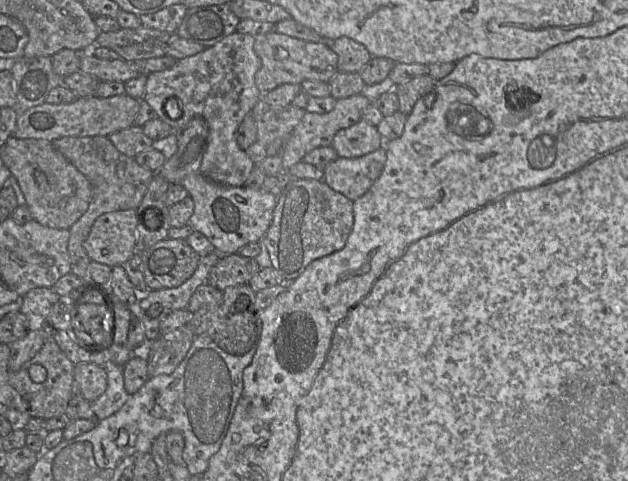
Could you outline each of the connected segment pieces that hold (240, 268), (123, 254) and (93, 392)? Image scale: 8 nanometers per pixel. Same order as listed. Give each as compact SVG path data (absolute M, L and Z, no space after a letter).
M239 253L221 254L219 261L211 268L207 282L224 291L232 286L248 284L260 269L255 258Z
M137 209L102 214L94 222L84 242L92 261L115 267L137 252Z
M94 362L75 366L75 390L90 403L98 399L107 388L107 373L103 365Z

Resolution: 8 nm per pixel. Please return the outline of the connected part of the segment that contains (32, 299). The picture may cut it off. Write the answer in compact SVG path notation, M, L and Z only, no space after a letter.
M47 287L31 289L21 297L20 311L26 317L29 331L46 326L46 321L60 297L52 288Z

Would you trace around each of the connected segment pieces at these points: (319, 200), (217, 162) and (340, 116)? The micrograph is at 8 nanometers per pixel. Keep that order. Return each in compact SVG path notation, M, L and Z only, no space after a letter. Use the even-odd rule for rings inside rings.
M291 179L277 198L273 221L265 233L265 245L272 267L290 282L314 260L342 249L354 226L353 201L330 188L324 180Z
M235 31L215 45L206 47L193 56L178 60L172 68L150 73L146 77L143 100L155 110L157 117L174 129L174 132L176 132L176 129L184 127L194 117L203 117L207 121L209 143L199 172L205 177L226 186L245 185L249 174L256 166L247 155L246 150L237 142L237 129L240 123L247 114L252 114L254 106L263 95L255 82L255 74L261 67L261 60L255 53L254 42L254 36ZM172 98L182 100L181 109L172 108L171 102L168 105L168 101Z
M359 93L347 98L337 99L334 108L327 113L306 111L281 153L284 169L289 170L291 166L302 161L307 153L316 148L331 146L335 134L339 130L348 128L362 119L363 111L371 102L363 93Z

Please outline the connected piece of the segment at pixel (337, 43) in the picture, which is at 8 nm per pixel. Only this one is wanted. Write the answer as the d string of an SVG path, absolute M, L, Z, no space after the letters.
M342 36L328 43L338 56L340 72L358 72L370 61L372 55L361 43Z

